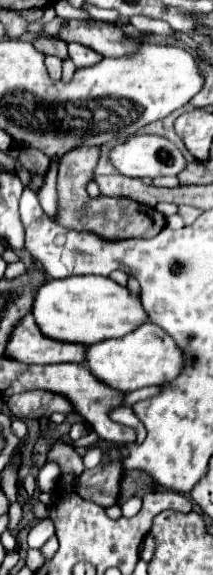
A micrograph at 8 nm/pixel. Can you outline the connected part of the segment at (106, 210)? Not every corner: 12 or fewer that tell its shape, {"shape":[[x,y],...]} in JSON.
{"shape":[[100,145],[58,165],[56,221],[106,241],[154,237],[164,217],[128,197],[90,197]]}

